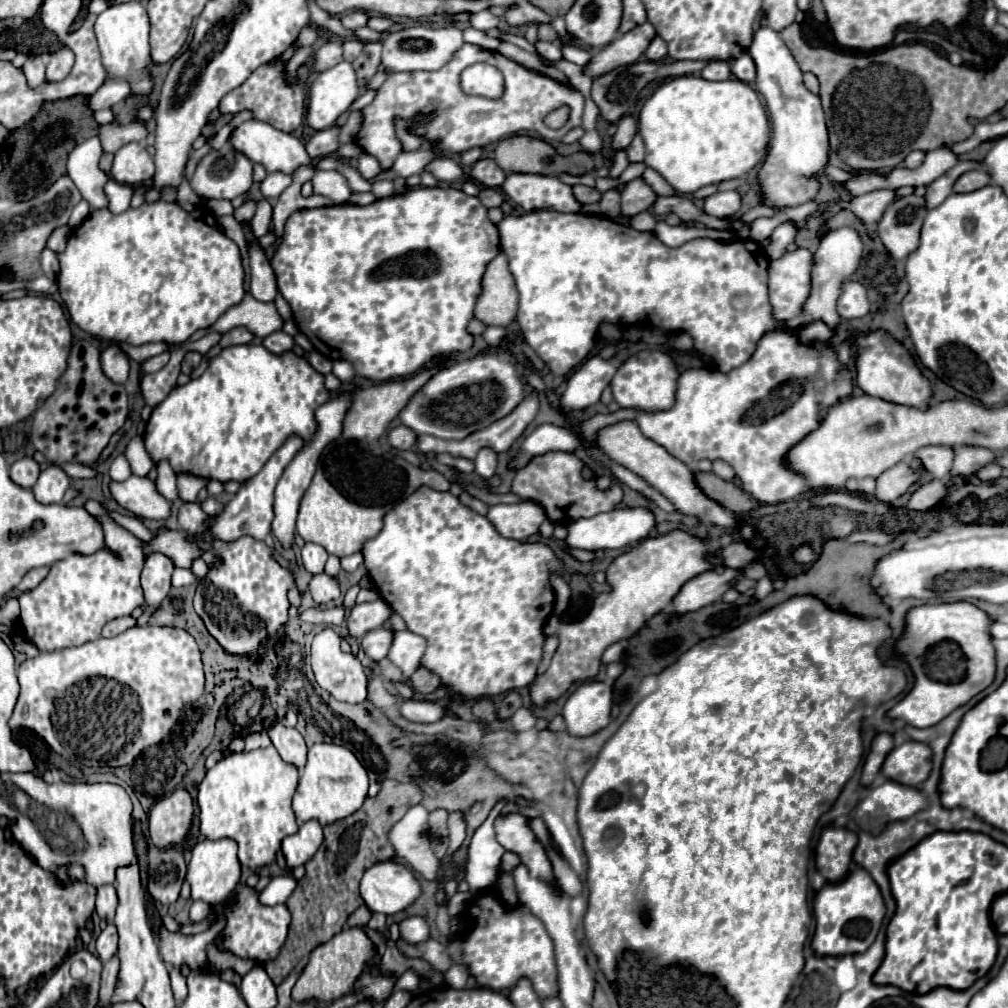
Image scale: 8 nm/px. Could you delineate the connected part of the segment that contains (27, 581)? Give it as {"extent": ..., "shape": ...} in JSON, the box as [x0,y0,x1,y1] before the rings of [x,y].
{"extent":[17,567,49,593],"shape":[[[39,567],[39,569],[31,569],[23,579],[21,579],[21,583],[17,585],[17,589],[21,591],[21,593],[25,593],[25,591],[31,591],[31,589],[35,589],[45,577],[47,577],[47,573],[49,573],[49,567]]]}

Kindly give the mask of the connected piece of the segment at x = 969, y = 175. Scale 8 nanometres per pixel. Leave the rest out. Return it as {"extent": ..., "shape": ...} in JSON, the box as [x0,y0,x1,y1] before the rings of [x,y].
{"extent":[953,169,991,193],"shape":[[[973,169],[973,171],[967,171],[965,175],[961,175],[961,177],[955,181],[953,191],[955,191],[955,193],[969,193],[969,191],[975,191],[975,189],[981,189],[981,187],[987,187],[987,185],[991,185],[989,173]]]}

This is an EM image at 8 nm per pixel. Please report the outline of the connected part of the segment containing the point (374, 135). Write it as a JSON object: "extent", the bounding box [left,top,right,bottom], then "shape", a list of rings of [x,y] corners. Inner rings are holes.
{"extent":[355,43,583,169],"shape":[[[463,43],[461,51],[453,55],[445,67],[437,71],[411,71],[411,73],[389,73],[387,81],[377,89],[375,99],[361,109],[363,123],[359,133],[355,135],[357,145],[373,155],[383,169],[389,169],[397,155],[401,153],[401,141],[395,133],[395,121],[403,119],[409,125],[409,133],[423,137],[425,141],[433,143],[435,149],[439,149],[445,155],[461,155],[473,147],[485,147],[489,143],[495,143],[507,135],[515,135],[519,131],[533,131],[545,141],[561,141],[567,131],[581,125],[583,117],[583,95],[571,87],[565,87],[545,75],[531,73],[525,67],[517,65],[515,61],[503,57],[497,51],[487,51],[479,45]],[[473,63],[489,63],[495,65],[503,77],[505,77],[505,93],[501,99],[485,99],[485,97],[471,97],[463,95],[459,85],[459,75],[465,67]],[[561,105],[571,107],[569,121],[561,129],[549,129],[543,119],[559,109]],[[435,113],[433,119],[427,119],[423,123],[415,121],[417,115],[429,117]]]}

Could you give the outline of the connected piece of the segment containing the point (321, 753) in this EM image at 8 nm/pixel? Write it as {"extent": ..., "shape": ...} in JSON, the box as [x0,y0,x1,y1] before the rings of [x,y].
{"extent":[293,743,369,827],"shape":[[[315,743],[309,749],[307,765],[299,777],[299,785],[293,795],[295,817],[301,823],[315,819],[323,827],[331,825],[339,819],[349,817],[353,811],[357,811],[367,797],[367,789],[369,789],[367,771],[347,747]]]}

